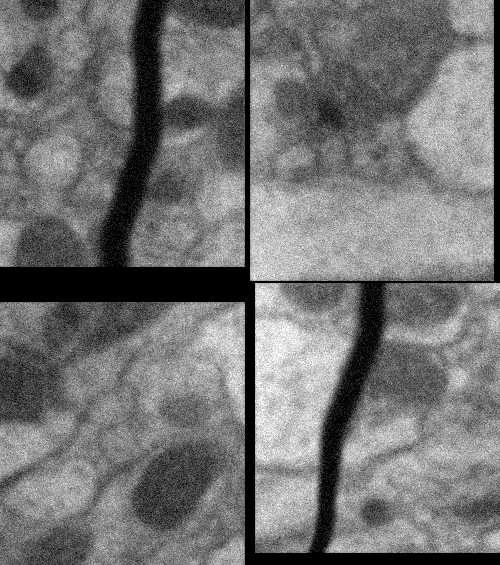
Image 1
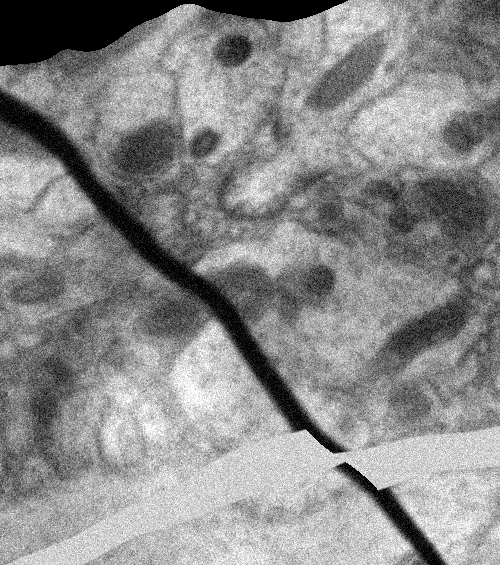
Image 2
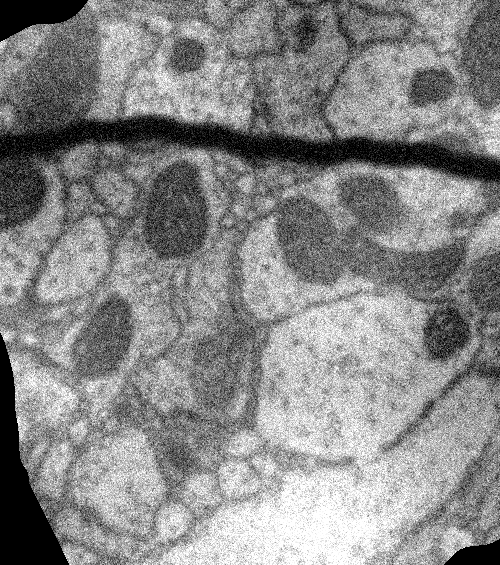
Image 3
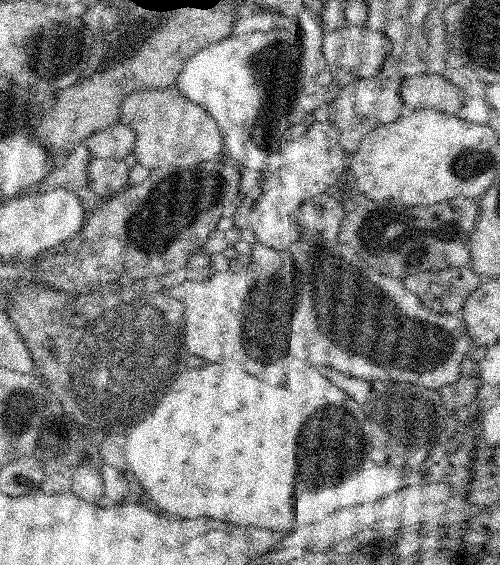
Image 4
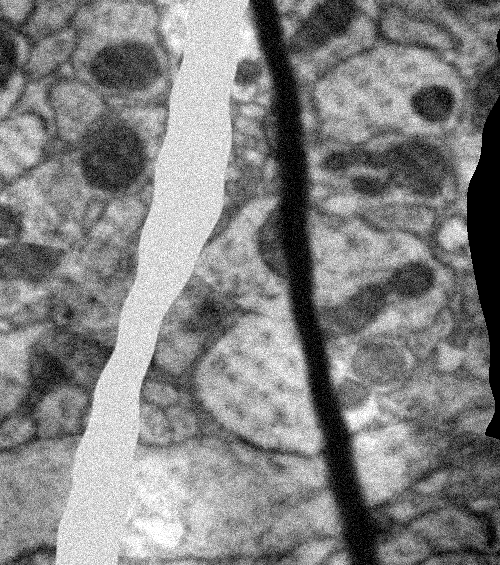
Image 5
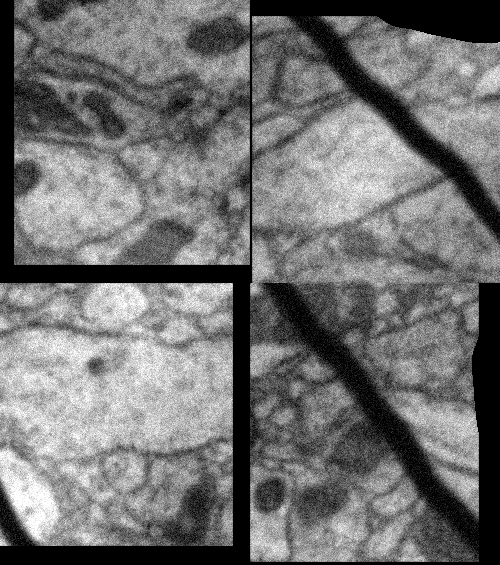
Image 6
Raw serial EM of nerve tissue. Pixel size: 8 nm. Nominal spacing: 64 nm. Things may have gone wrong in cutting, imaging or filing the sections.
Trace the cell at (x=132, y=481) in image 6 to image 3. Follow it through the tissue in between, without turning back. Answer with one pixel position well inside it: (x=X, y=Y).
(x=237, y=480)

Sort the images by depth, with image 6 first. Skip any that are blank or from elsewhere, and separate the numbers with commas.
6, 2, 5, 3, 1, 4

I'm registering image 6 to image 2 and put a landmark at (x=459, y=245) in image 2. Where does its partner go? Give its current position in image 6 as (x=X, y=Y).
(x=48, y=67)

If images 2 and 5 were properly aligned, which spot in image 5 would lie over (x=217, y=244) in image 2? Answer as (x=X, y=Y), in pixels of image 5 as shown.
(x=269, y=181)

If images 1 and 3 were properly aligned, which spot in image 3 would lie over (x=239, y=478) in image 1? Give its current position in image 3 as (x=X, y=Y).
(x=227, y=172)

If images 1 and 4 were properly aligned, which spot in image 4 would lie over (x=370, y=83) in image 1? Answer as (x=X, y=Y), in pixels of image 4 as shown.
(x=99, y=395)

